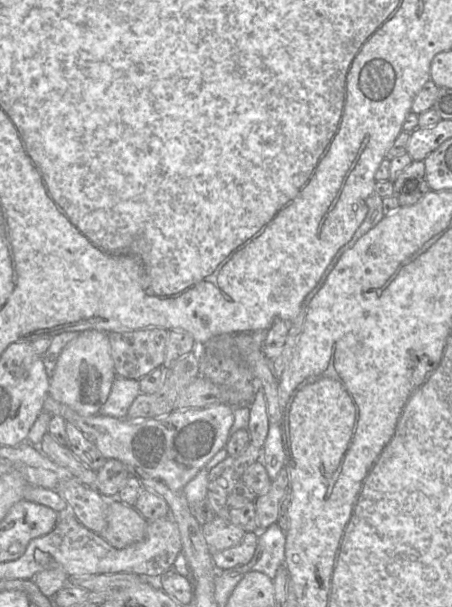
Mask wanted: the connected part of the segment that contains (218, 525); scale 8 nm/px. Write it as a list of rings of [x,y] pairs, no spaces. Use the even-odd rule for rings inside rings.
[[[219,516],[205,523],[202,532],[211,552],[223,551],[238,545],[246,534],[244,529]]]

